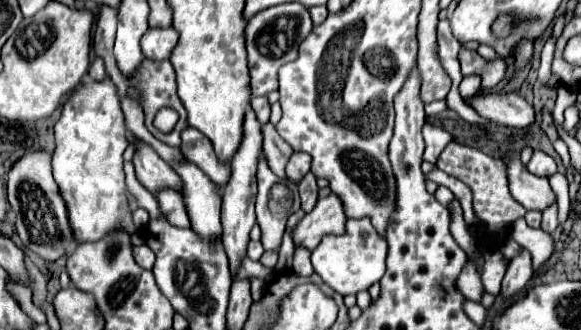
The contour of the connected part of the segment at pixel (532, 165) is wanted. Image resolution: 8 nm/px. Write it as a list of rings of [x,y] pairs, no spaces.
[[[537,149],[531,157],[531,161],[527,163],[527,169],[539,177],[551,177],[553,173],[557,173],[557,163],[553,161],[551,155]]]

